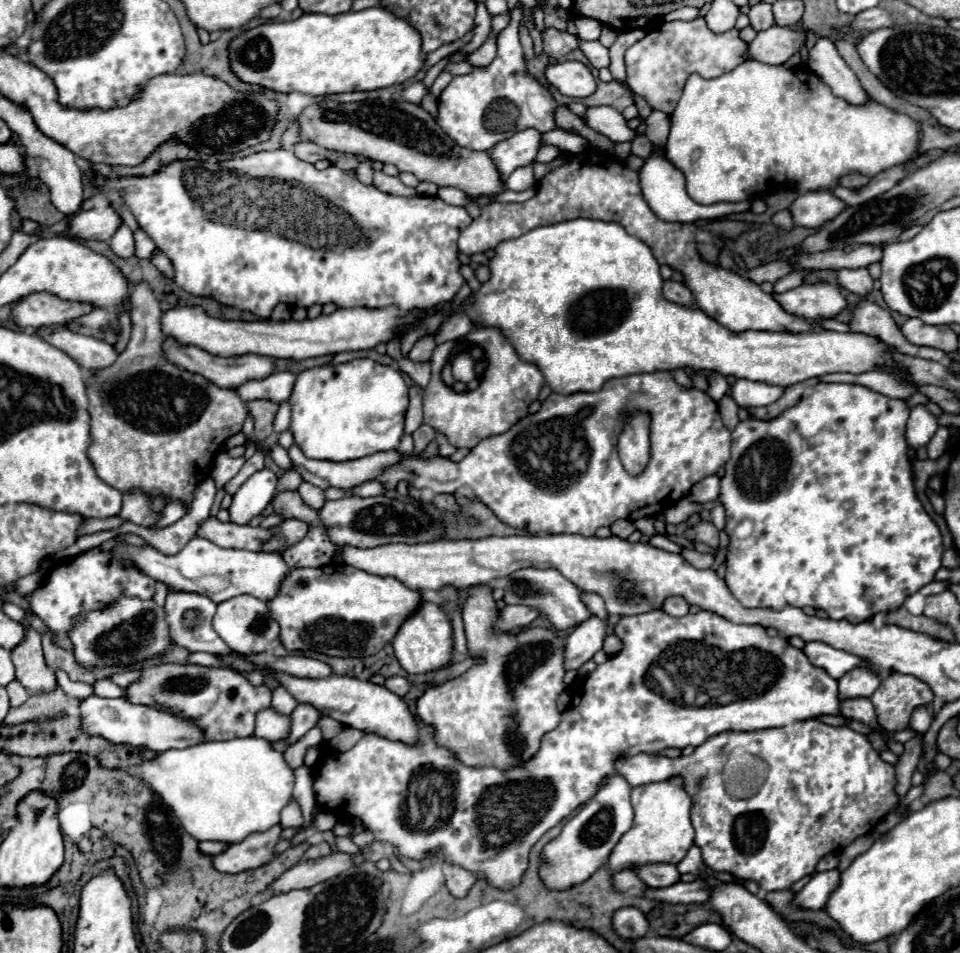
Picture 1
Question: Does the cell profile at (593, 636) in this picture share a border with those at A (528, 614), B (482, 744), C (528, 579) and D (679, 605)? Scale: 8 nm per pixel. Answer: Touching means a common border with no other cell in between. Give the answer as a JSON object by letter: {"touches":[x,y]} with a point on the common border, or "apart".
{"A":"apart","B":{"touches":[563,653]},"C":{"touches":[579,623]},"D":"apart"}

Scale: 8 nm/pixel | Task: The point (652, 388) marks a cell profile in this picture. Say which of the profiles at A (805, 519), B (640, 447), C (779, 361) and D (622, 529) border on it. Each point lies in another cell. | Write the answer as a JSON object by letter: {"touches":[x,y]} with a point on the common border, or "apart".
{"A":{"touches":[730,450]},"B":{"touches":[649,450]},"C":{"touches":[612,378]},"D":{"touches":[622,518]}}

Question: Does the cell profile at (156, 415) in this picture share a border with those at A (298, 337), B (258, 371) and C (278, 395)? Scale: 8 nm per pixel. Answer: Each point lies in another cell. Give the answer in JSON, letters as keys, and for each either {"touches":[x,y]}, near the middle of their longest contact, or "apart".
{"A":{"touches":[160,326]},"B":{"touches":[193,372]},"C":{"touches":[239,397]}}

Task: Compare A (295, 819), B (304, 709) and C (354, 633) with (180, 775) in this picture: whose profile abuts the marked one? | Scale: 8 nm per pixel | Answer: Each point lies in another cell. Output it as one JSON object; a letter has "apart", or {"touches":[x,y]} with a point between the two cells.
{"A":{"touches":[283,808]},"B":{"touches":[276,748]},"C":"apart"}

